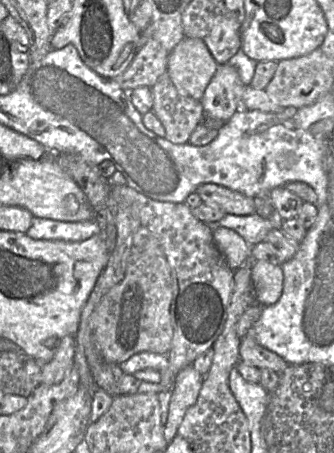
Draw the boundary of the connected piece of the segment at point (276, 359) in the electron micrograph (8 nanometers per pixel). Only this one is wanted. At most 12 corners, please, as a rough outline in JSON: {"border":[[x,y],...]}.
{"border":[[253,326],[241,338],[241,361],[282,373],[289,365],[256,341]]}

